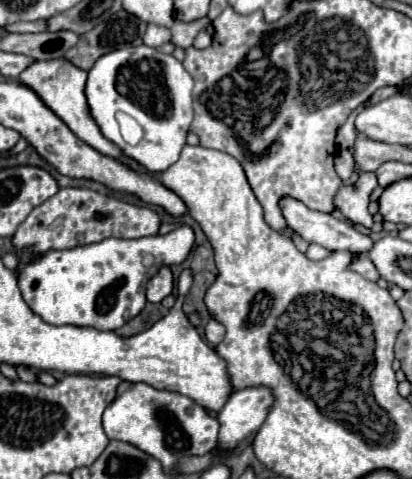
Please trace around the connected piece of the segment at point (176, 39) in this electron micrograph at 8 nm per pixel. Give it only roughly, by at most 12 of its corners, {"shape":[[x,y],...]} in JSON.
{"shape":[[175,20],[171,27],[176,47],[188,48],[211,20]]}

